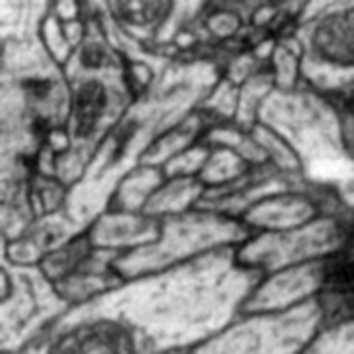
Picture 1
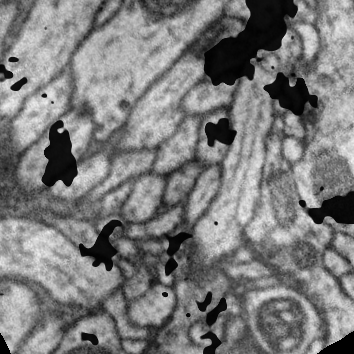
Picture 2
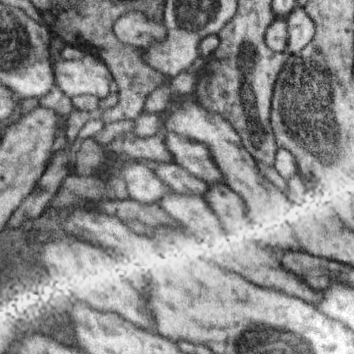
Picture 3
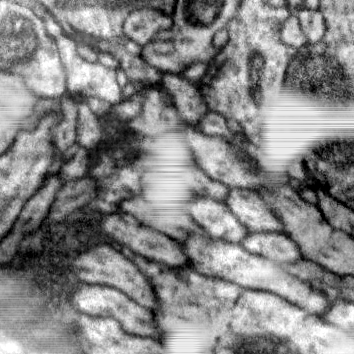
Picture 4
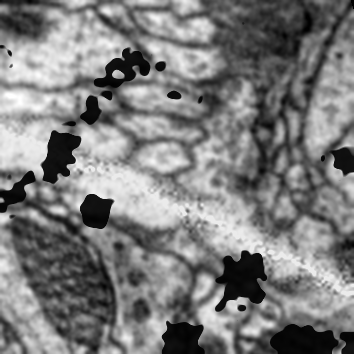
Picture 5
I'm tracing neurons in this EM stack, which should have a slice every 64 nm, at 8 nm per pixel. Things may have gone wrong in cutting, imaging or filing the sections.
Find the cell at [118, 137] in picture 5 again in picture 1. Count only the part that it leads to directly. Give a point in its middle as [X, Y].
[177, 195]

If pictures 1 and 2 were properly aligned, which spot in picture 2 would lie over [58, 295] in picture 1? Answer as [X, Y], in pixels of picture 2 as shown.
[231, 19]

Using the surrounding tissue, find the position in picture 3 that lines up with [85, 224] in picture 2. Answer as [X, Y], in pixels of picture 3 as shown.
[65, 177]

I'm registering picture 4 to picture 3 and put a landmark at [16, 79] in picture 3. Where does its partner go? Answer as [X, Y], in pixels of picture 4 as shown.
[26, 76]

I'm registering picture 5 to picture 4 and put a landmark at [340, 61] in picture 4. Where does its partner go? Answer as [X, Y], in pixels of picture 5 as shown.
[63, 338]

